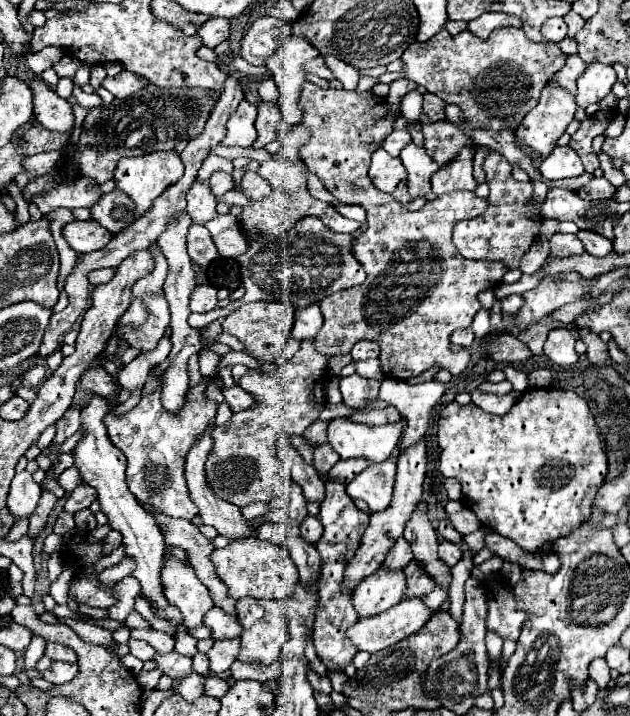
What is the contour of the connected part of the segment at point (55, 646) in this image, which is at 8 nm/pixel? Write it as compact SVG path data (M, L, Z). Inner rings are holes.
M48 643L46 647L46 657L50 657L52 661L66 661L66 663L76 663L76 653L62 645L62 643Z

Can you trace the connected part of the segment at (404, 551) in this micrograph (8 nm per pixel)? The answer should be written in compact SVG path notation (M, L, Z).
M400 537L400 539L398 539L398 543L390 549L390 553L388 553L388 557L386 557L384 565L386 565L386 567L390 567L392 571L398 571L398 569L406 567L410 561L412 561L410 545L408 545L408 541L406 541L404 537Z

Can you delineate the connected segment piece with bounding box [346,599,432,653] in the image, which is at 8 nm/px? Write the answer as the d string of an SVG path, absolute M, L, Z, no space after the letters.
M410 599L400 601L392 609L368 617L358 619L346 633L346 637L352 641L352 645L358 651L376 653L380 649L386 649L400 639L410 637L416 633L428 619L432 617L430 609L424 605L422 599Z

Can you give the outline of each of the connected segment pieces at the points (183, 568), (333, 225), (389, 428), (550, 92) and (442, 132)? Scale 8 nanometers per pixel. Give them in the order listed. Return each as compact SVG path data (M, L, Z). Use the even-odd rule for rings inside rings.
M164 551L164 563L162 587L166 599L184 615L184 627L200 627L204 615L214 607L208 589L200 583L190 563L168 559L168 551Z
M294 125L286 139L282 141L282 147L278 153L274 153L268 161L262 161L258 167L258 175L264 177L268 181L268 185L272 187L272 193L260 201L252 201L248 205L242 207L242 215L240 215L240 227L242 231L246 231L246 241L250 235L262 235L262 237L280 237L282 233L290 231L292 225L296 225L296 221L300 221L302 217L320 217L322 223L334 231L340 233L352 233L358 231L358 223L344 219L342 215L338 215L334 211L334 207L330 203L322 203L318 199L314 199L308 193L306 187L306 165L300 159L300 148L306 145L306 141L310 141L310 129L302 127L302 125Z
M336 417L328 423L326 437L334 451L338 451L340 459L364 457L370 463L386 461L396 449L402 435L404 421L396 421L394 425L362 425L350 421L348 417Z
M546 85L538 105L516 129L518 145L528 145L540 151L542 157L548 157L556 147L556 139L574 119L574 111L576 101L570 97L570 93L566 93L566 89L558 89L558 85Z
M450 121L422 125L422 133L426 153L430 153L430 157L434 157L434 161L440 165L440 169L450 165L450 161L454 161L454 157L458 157L458 153L466 145L470 145L470 149L474 149L474 151L478 149L478 145L472 141L472 137L464 135L464 131Z

